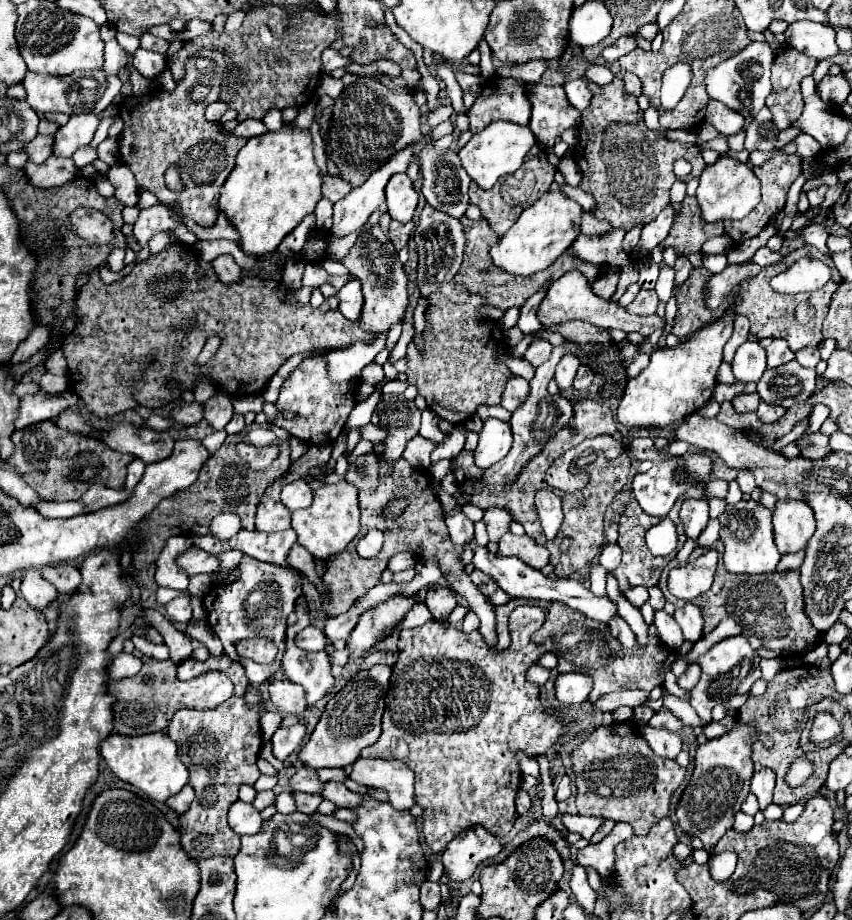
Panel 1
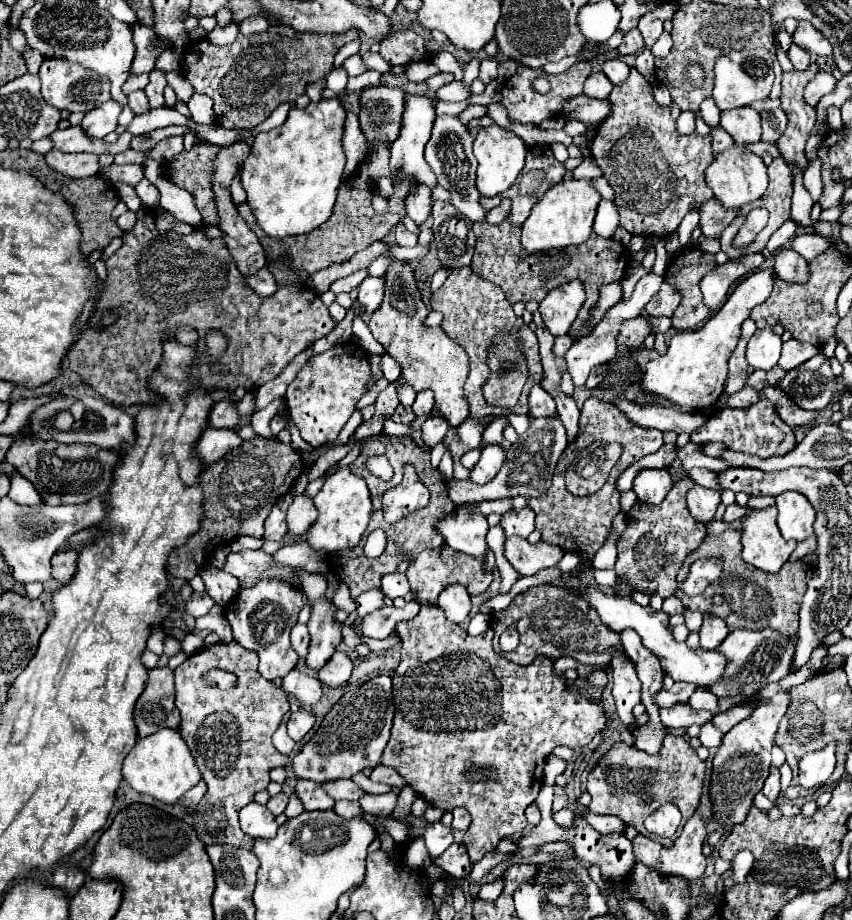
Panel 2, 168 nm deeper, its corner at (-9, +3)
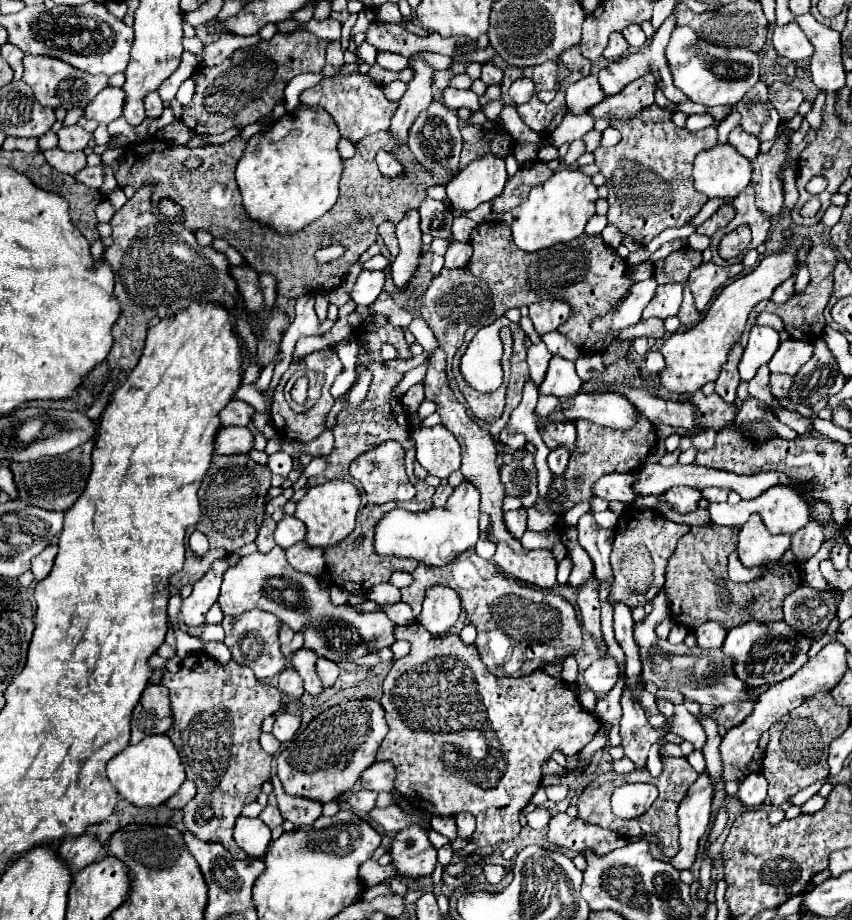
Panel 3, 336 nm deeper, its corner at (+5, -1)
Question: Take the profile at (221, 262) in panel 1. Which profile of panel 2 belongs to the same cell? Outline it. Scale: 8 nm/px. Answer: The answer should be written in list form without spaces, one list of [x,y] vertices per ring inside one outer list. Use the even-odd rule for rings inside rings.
[[[262,267],[260,271],[256,271],[254,275],[242,275],[242,279],[244,279],[244,283],[246,283],[250,289],[254,289],[260,297],[268,297],[268,295],[274,293],[274,289],[278,289],[272,273],[270,273],[266,267]]]

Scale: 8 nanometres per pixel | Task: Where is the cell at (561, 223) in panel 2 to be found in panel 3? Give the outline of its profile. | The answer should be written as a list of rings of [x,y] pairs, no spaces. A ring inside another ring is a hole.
[[[566,167],[566,169],[560,169],[556,171],[546,183],[538,185],[538,187],[532,187],[530,189],[530,195],[528,199],[514,207],[512,211],[508,213],[502,213],[502,221],[510,221],[510,227],[512,227],[512,237],[514,237],[514,243],[518,249],[522,251],[538,251],[538,249],[546,249],[546,247],[552,247],[556,243],[566,243],[566,241],[572,241],[576,239],[578,235],[584,233],[584,227],[588,223],[588,219],[596,213],[596,201],[598,201],[598,187],[592,183],[592,177],[584,175],[580,169],[576,167]]]

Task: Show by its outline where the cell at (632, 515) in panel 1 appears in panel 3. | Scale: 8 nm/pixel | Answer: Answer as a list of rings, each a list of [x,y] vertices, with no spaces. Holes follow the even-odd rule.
[[[626,509],[624,515],[618,519],[614,545],[612,545],[612,571],[614,571],[614,585],[608,595],[608,603],[624,603],[630,609],[638,605],[646,605],[660,593],[664,585],[664,569],[670,555],[676,549],[678,539],[688,533],[686,523],[666,521],[658,511],[638,511]]]

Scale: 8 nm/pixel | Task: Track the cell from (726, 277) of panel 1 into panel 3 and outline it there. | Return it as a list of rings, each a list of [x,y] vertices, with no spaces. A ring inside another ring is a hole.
[[[712,261],[702,263],[696,269],[692,269],[688,283],[690,283],[692,295],[694,295],[694,301],[696,301],[696,309],[704,311],[708,301],[714,297],[714,293],[720,287],[724,287],[730,279],[734,279],[742,269],[744,269],[742,263],[720,267],[720,265],[714,265]]]

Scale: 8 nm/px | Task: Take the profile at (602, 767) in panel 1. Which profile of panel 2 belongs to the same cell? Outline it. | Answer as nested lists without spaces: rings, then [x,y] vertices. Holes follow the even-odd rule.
[[[666,735],[664,743],[656,755],[644,753],[642,749],[636,749],[634,745],[620,741],[620,743],[614,743],[610,747],[610,751],[606,751],[600,757],[600,761],[596,763],[596,767],[592,767],[592,771],[588,773],[588,793],[592,797],[588,809],[596,815],[616,815],[626,825],[634,827],[638,833],[642,833],[650,839],[658,839],[662,845],[672,845],[672,841],[678,835],[664,839],[654,833],[648,833],[644,827],[644,819],[650,813],[654,813],[658,807],[662,807],[664,803],[674,803],[682,813],[682,821],[678,827],[678,831],[680,831],[682,825],[694,815],[694,811],[698,807],[704,771],[706,771],[704,761],[696,755],[696,751],[688,745],[688,741],[684,737]],[[644,795],[650,799],[646,805],[642,801]]]

